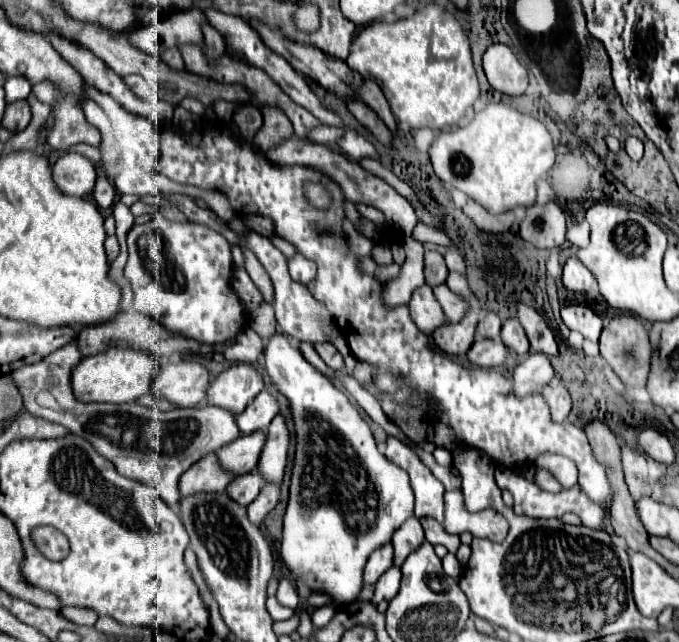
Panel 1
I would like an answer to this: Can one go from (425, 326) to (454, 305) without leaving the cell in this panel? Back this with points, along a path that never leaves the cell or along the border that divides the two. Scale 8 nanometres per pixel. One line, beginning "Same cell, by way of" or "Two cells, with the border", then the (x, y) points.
Two cells, with the border (433, 287), (434, 296), (436, 296), (436, 300), (438, 300), (438, 302), (442, 305), (443, 311), (446, 313), (447, 319), (449, 319), (449, 323)

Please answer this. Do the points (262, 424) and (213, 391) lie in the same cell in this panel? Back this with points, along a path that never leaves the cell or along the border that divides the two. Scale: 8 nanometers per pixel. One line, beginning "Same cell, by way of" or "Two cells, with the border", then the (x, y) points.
Two cells, with the border (235, 417), (241, 414), (246, 409), (246, 406), (265, 389)

